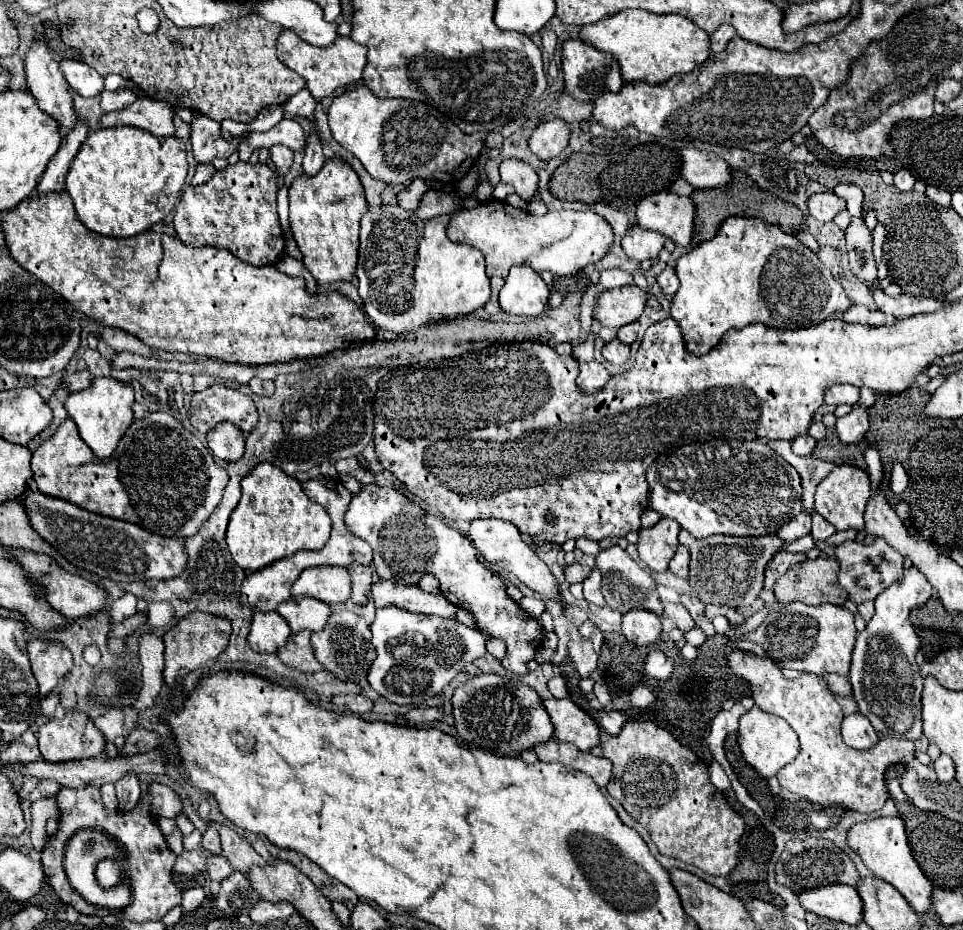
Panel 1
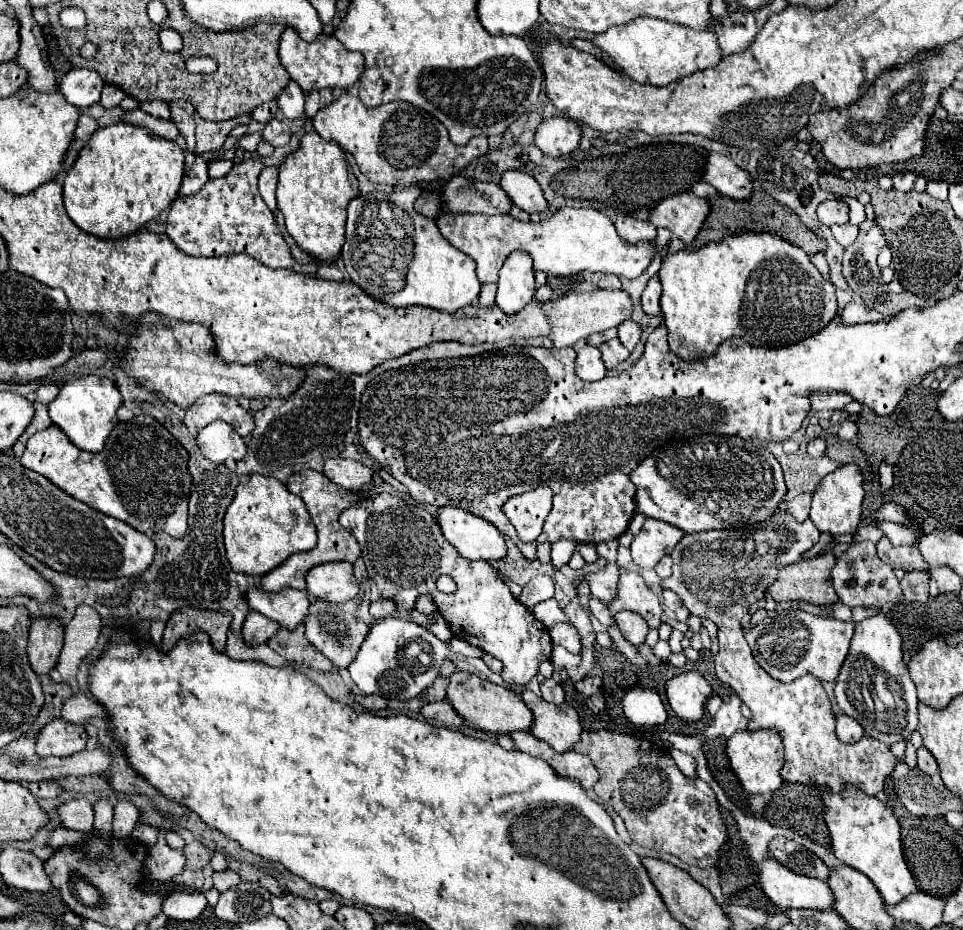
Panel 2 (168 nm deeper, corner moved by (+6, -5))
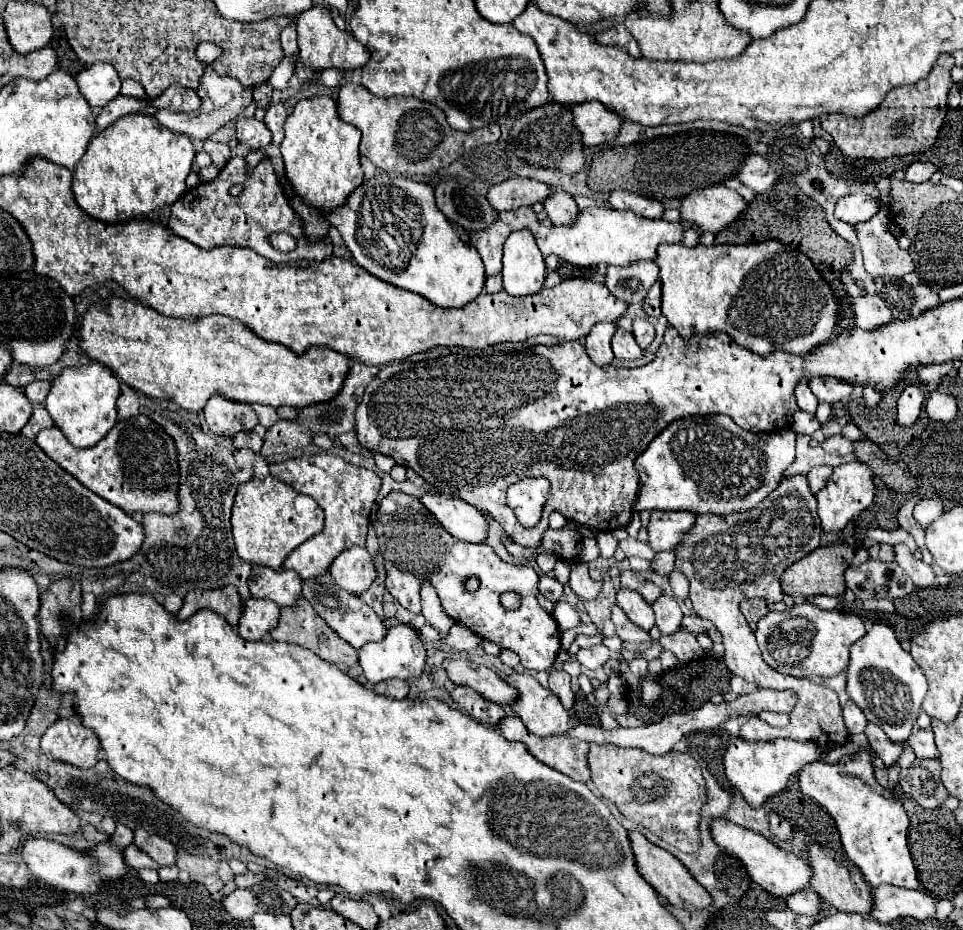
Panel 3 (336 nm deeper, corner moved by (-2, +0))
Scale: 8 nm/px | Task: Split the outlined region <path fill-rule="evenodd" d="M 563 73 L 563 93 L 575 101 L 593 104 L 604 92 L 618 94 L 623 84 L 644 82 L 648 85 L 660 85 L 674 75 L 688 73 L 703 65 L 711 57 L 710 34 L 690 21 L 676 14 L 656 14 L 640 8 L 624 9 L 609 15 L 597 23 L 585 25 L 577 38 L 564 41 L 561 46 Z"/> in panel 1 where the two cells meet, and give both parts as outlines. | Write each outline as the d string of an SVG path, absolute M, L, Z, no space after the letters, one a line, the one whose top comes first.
M640 8L624 9L609 15L597 23L585 25L578 36L580 41L594 47L603 54L610 54L618 62L623 84L644 82L648 85L660 85L674 75L688 73L703 65L711 57L710 34L690 21L676 14L656 14Z
M577 38L564 41L561 46L561 63L563 73L563 93L567 93L575 101L593 104L604 92L618 94L623 87L619 64L610 54L603 54Z

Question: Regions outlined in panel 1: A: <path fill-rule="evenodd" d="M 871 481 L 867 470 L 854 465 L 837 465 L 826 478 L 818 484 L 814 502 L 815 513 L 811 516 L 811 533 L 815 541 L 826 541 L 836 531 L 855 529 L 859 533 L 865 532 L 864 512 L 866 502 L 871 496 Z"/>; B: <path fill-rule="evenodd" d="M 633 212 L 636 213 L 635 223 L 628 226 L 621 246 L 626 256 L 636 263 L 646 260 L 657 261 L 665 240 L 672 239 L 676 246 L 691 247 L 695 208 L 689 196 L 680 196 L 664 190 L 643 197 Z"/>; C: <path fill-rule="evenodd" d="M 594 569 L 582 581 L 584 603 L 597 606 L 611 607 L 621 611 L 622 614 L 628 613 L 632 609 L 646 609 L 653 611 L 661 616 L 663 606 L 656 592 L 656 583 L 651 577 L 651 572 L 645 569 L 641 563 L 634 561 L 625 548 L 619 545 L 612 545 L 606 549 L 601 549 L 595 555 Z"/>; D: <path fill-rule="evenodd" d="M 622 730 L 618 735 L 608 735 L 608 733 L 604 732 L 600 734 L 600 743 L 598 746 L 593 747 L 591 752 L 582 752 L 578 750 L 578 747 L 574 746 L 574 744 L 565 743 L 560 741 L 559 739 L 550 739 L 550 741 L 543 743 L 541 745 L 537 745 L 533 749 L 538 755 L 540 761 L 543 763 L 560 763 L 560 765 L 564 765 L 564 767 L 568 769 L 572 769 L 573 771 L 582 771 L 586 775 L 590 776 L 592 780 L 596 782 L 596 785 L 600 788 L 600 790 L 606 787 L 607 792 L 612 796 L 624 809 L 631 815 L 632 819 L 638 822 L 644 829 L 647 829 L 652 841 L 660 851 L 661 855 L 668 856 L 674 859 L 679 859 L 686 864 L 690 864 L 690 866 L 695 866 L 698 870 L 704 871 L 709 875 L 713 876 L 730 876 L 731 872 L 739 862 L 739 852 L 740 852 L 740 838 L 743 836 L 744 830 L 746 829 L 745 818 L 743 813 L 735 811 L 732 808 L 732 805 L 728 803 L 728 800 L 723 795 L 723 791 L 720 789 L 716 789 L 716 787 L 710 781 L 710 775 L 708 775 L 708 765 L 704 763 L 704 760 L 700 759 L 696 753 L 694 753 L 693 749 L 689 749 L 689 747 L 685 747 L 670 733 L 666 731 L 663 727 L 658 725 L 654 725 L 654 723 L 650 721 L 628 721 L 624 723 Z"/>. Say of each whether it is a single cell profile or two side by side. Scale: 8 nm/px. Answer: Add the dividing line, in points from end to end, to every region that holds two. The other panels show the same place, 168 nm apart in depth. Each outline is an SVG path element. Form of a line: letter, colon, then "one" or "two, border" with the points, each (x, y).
A: two, border (815, 512), (821, 514), (837, 530)
B: two, border (635, 223), (642, 229), (655, 230), (665, 239)
C: two, border (594, 568), (600, 574), (600, 591), (602, 598), (607, 604)
D: two, border (590, 752), (605, 756), (611, 763), (612, 769), (606, 786)

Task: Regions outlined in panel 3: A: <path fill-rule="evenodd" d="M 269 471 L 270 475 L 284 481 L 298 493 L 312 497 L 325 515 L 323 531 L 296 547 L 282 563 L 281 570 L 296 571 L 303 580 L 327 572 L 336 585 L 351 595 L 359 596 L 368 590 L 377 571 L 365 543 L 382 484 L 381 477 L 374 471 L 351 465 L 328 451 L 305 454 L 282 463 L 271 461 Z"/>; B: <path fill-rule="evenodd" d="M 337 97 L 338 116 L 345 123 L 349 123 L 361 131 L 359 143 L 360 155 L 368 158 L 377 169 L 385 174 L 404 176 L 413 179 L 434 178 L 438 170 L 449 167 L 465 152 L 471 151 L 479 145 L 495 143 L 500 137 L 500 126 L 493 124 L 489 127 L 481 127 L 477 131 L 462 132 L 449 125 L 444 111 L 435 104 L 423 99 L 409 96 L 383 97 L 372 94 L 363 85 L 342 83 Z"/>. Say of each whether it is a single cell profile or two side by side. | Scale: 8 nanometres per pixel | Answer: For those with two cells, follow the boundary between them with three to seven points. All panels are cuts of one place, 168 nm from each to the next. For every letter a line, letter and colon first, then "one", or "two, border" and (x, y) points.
A: two, border (364, 547), (354, 545), (344, 549), (331, 562), (327, 571)
B: one

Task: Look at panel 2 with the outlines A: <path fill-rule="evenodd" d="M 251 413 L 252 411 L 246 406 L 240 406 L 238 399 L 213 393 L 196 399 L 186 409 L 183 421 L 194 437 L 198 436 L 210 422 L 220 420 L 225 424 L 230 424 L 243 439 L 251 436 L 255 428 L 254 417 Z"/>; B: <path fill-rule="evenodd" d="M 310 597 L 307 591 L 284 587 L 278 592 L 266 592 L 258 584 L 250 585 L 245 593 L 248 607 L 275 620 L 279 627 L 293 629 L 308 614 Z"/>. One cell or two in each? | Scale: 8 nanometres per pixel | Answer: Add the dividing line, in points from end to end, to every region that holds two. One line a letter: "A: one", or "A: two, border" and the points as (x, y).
A: one
B: one

